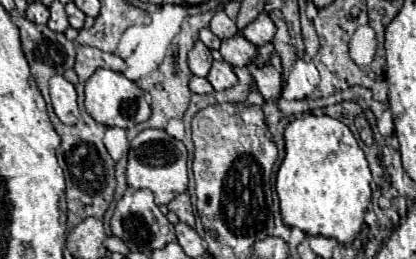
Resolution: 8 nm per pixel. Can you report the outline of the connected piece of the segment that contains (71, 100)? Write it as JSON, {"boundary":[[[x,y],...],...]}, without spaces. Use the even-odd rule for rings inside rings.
{"boundary":[[[52,76],[50,78],[50,98],[52,98],[52,106],[60,122],[68,126],[78,122],[80,110],[76,104],[76,90],[68,80],[64,80],[62,76]]]}

